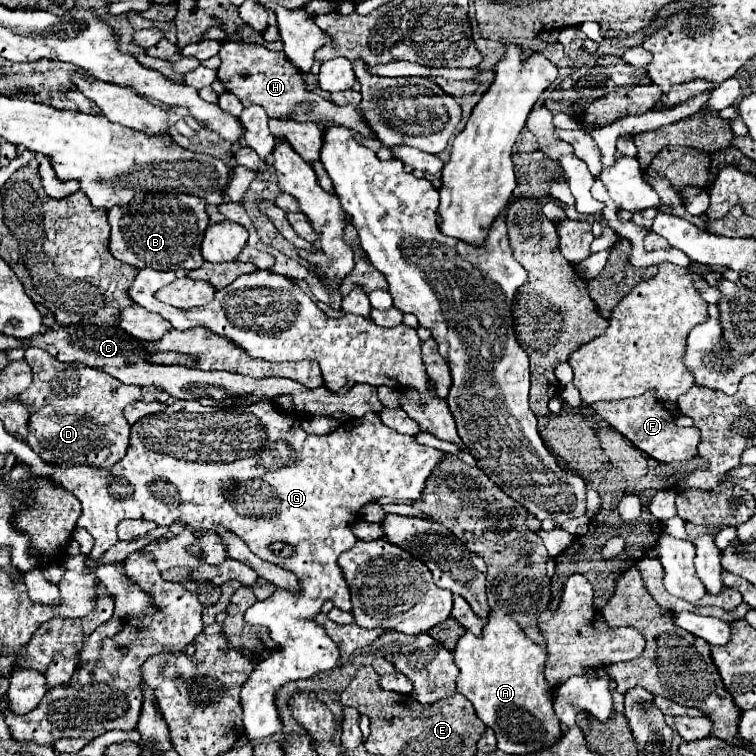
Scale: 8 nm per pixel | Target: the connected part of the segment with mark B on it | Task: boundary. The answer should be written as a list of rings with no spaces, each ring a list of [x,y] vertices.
[[[135,194],[125,206],[109,210],[111,238],[109,252],[135,268],[153,270],[195,270],[203,266],[201,242],[209,226],[207,204],[189,194]]]

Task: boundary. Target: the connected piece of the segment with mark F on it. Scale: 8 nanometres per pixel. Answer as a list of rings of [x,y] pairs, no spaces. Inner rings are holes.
[[[645,392],[637,398],[627,400],[611,400],[611,402],[595,402],[591,406],[605,422],[609,422],[619,434],[623,434],[627,440],[631,440],[639,450],[649,454],[651,458],[659,462],[681,462],[697,456],[697,444],[699,444],[699,430],[695,426],[691,428],[679,428],[675,424],[675,418],[671,410],[665,408],[663,402],[655,398],[655,392]]]

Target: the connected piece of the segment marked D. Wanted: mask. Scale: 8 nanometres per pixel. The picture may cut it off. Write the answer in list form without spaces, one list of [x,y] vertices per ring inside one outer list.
[[[27,348],[25,360],[33,370],[31,386],[21,394],[31,410],[31,434],[29,446],[43,460],[67,466],[67,464],[93,464],[99,468],[113,466],[125,456],[129,446],[129,422],[123,408],[141,396],[139,386],[129,386],[103,370],[63,364],[41,348]]]

